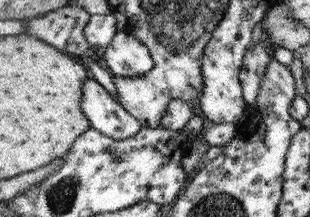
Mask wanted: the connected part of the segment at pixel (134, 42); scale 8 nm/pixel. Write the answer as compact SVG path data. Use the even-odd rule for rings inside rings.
M128 30L120 31L117 37L115 37L115 41L106 48L105 59L113 73L123 77L141 77L147 75L149 70L154 66L149 47L141 39L129 33Z

